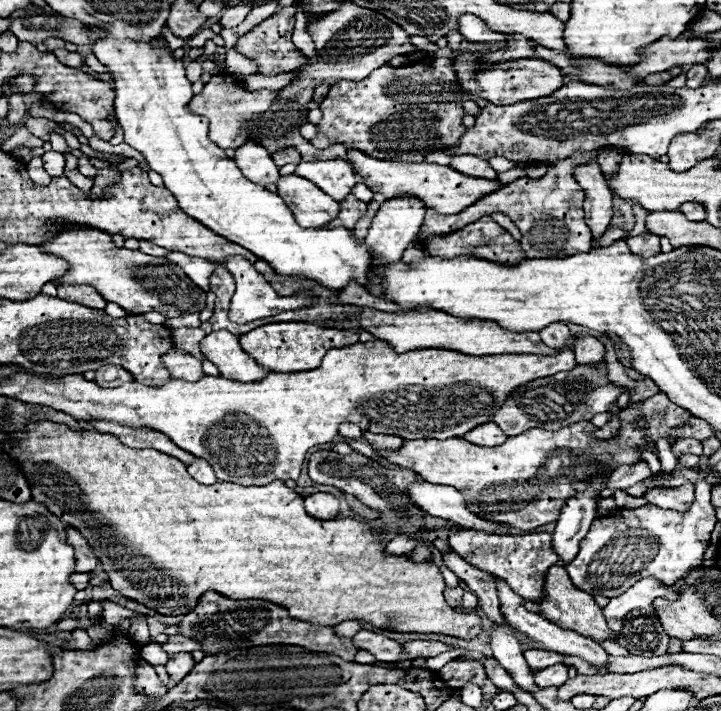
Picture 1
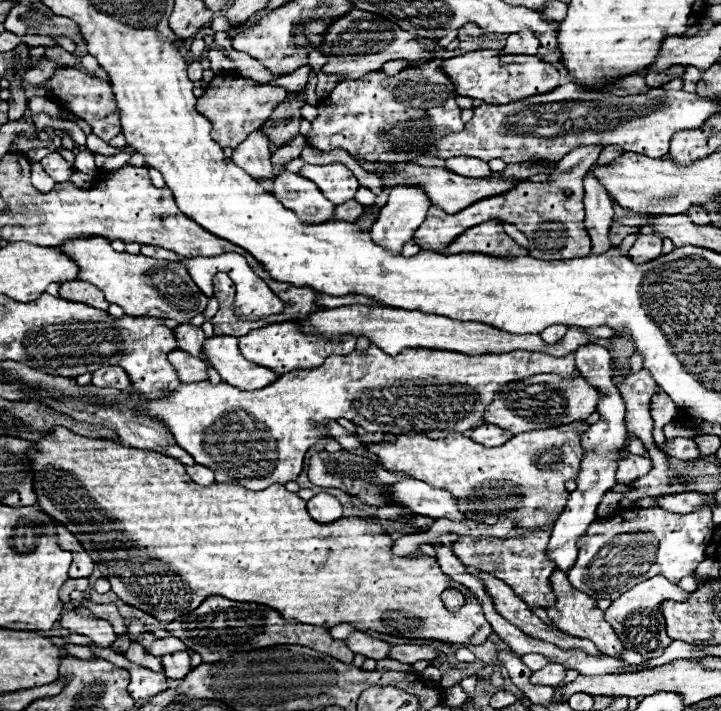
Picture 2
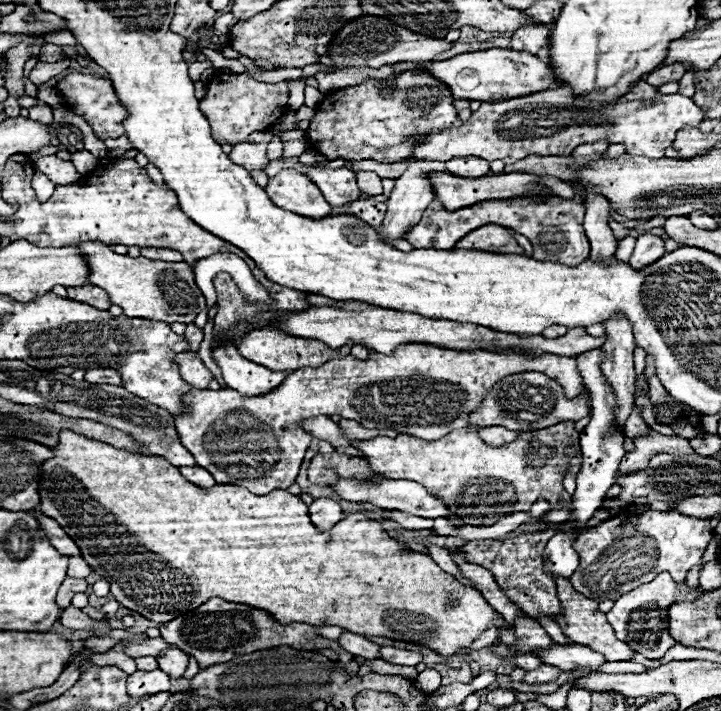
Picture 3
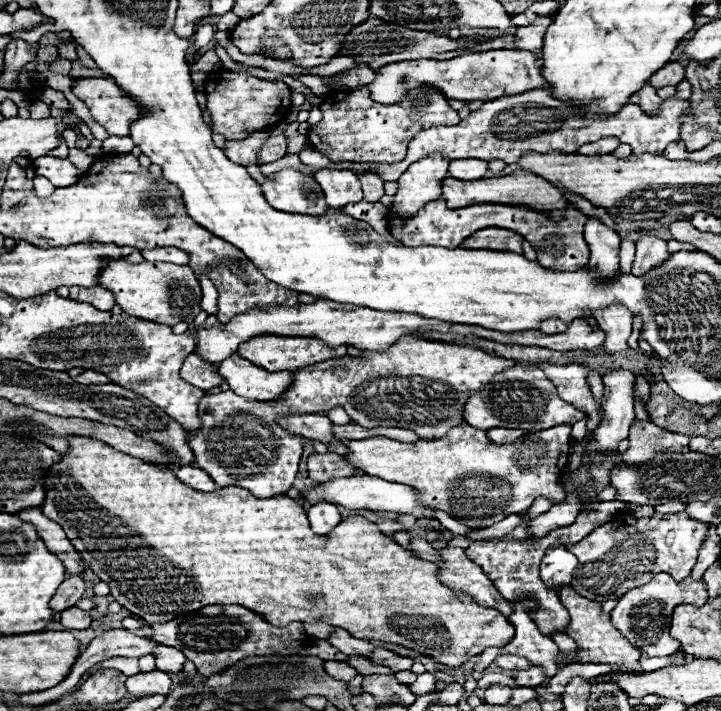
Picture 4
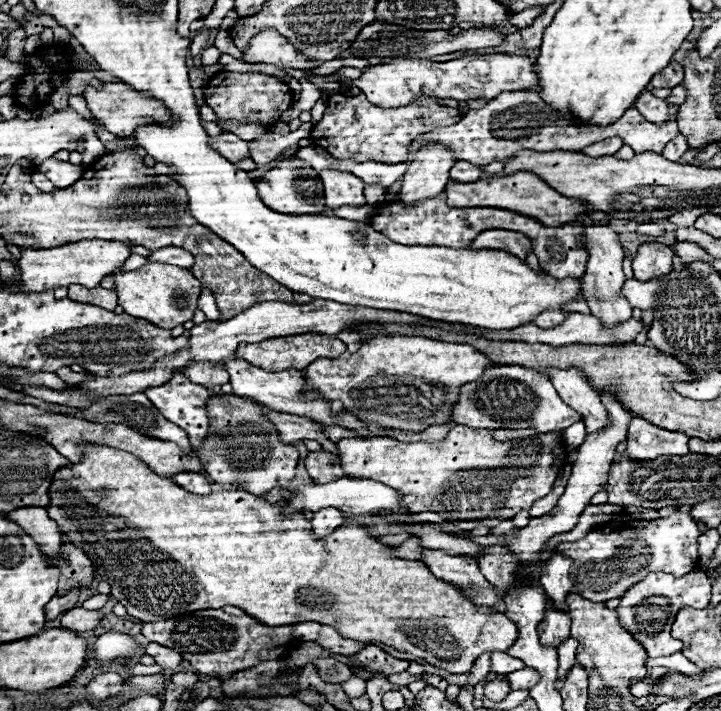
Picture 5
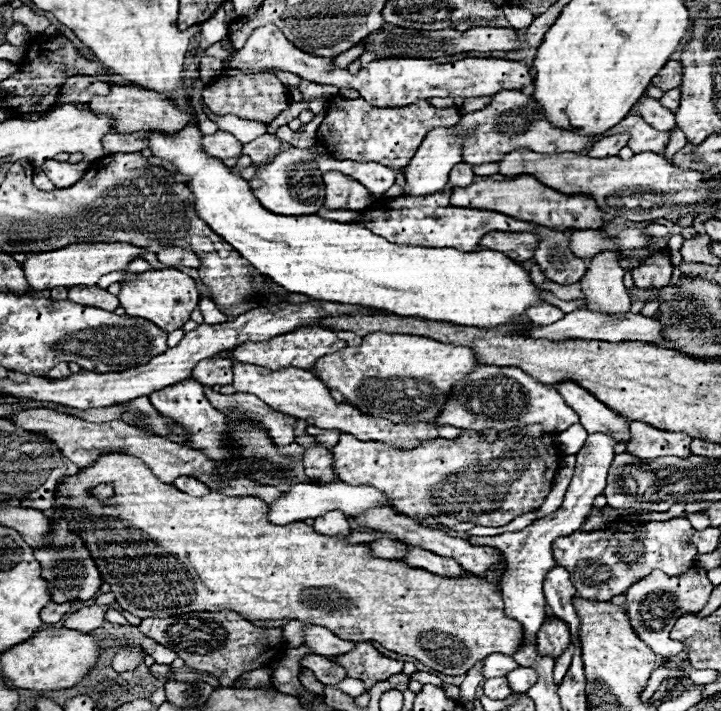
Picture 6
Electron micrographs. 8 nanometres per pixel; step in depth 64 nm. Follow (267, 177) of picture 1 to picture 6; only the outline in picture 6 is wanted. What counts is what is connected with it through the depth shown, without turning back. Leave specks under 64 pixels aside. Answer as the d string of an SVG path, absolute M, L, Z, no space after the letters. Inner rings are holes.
M218 130L216 134L204 136L202 144L204 144L204 150L210 156L216 156L216 158L222 158L222 160L242 156L242 144L232 134L222 132L222 130Z

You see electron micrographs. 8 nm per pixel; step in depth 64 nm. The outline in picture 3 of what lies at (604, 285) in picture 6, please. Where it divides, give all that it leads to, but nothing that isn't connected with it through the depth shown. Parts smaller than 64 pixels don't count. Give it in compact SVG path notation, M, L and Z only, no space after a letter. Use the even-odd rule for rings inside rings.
M586 190L584 230L592 246L590 258L608 260L616 252L618 242L612 236L612 228L608 226L608 220L610 220L610 202L602 194L594 190ZM616 316L604 322L606 328L606 342L602 350L606 352L606 362L602 364L602 370L608 378L608 382L614 388L614 394L618 398L618 414L616 414L616 424L620 430L626 424L626 418L632 410L632 394L634 394L634 336L632 336L632 326L628 324L626 318Z

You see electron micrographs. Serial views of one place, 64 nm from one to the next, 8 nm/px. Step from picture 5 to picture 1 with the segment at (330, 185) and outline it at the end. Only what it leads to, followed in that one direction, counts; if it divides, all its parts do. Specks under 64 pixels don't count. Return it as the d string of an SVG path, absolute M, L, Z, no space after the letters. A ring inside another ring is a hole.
M342 158L312 160L312 162L302 160L296 166L294 174L314 182L322 192L326 192L328 196L332 196L338 202L344 200L352 192L352 186L358 182L350 162L346 162Z

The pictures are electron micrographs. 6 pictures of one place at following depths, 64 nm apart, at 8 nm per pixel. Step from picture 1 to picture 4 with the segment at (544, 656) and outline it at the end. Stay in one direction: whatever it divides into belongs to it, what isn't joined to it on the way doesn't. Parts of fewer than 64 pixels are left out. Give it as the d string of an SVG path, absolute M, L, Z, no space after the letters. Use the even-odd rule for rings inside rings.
M498 656L494 660L496 666L500 668L506 668L506 670L526 670L526 668L532 668L532 664L524 658L518 658L518 656Z

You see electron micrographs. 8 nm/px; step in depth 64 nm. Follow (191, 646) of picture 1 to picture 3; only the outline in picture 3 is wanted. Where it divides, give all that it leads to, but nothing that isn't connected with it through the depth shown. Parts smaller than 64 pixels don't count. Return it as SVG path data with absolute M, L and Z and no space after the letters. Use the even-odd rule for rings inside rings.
M148 638L146 642L140 642L140 644L128 642L126 654L132 658L136 658L136 656L158 656L162 650L168 650L168 648L172 648L172 644L166 644L164 638Z

